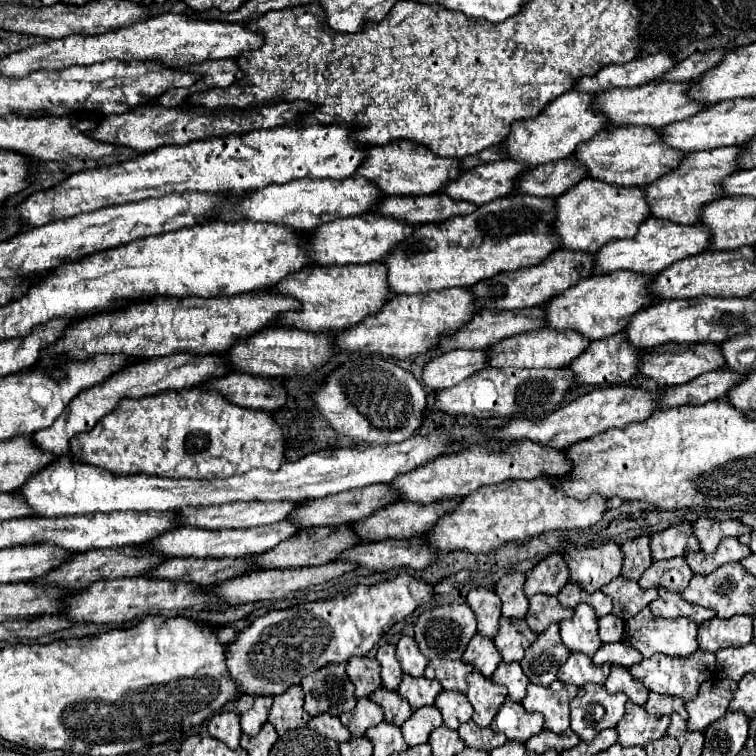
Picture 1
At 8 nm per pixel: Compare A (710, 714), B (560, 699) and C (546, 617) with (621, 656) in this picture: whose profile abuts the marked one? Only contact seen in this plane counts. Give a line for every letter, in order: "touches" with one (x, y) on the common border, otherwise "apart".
A: apart
B: apart
C: apart

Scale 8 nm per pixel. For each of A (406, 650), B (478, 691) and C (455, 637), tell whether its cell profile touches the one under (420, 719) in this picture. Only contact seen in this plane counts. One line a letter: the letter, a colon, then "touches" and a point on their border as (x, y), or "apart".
A: apart
B: apart
C: apart

